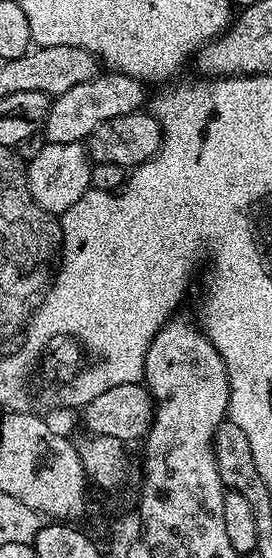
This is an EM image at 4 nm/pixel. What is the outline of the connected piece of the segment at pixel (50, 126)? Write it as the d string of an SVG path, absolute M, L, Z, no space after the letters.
M116 70L110 72L110 76L98 74L93 80L73 86L71 90L67 90L67 94L56 97L50 103L43 129L43 135L48 143L80 144L88 141L93 131L103 126L103 122L119 118L123 114L142 111L146 107L146 85L142 81L124 76Z

